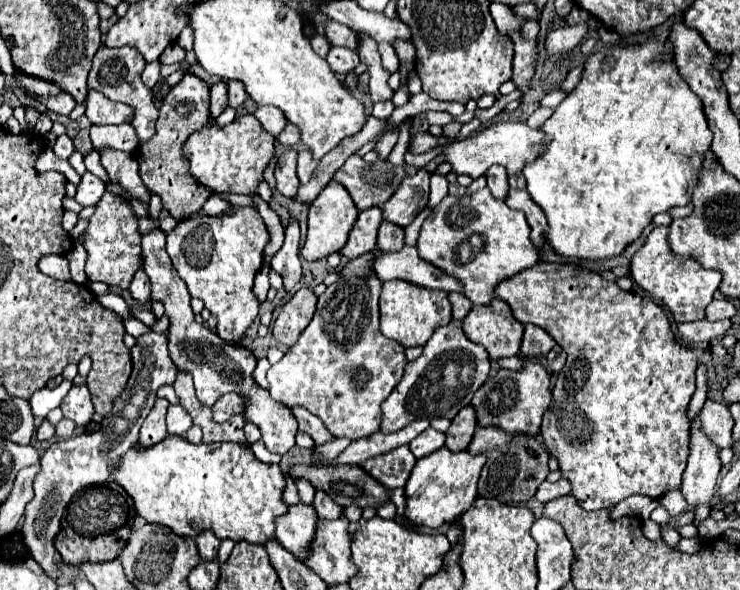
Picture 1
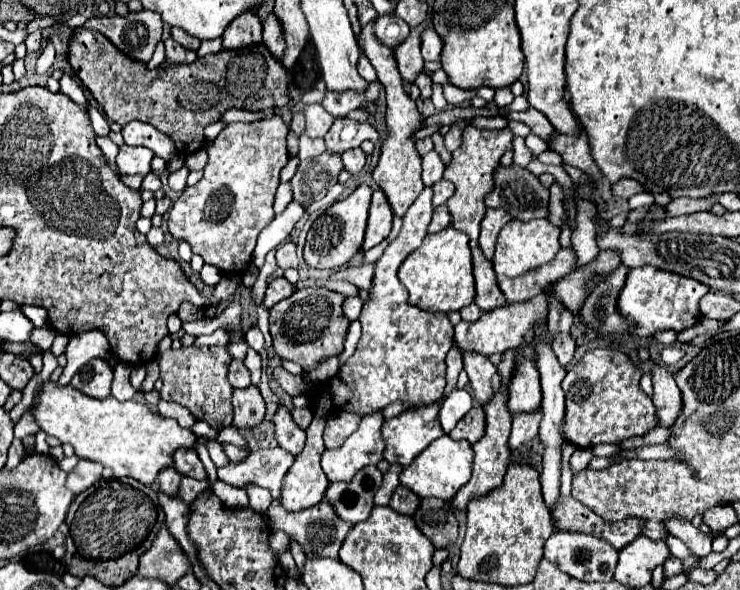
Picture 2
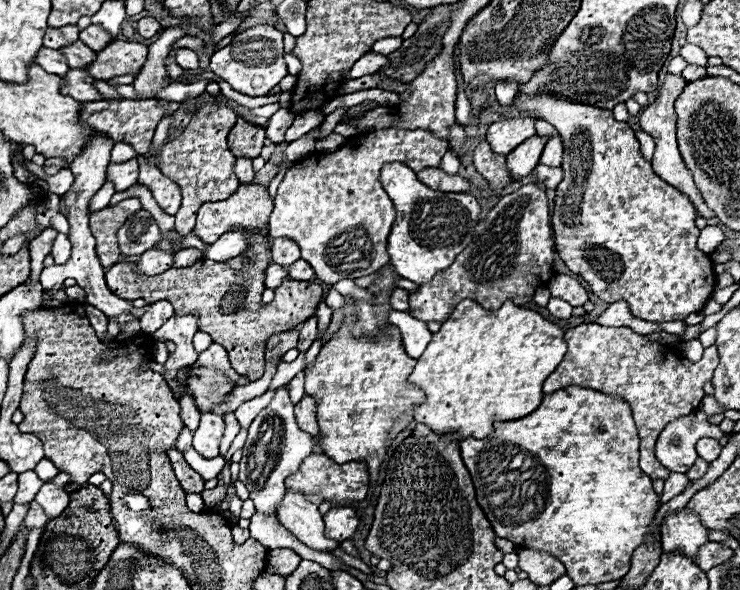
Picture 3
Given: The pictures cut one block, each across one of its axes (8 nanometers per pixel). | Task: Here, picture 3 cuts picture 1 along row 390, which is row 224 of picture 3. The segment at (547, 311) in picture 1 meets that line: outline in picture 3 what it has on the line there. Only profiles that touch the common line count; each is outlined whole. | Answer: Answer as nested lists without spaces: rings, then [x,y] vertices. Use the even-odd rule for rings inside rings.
[[[520,94],[516,100],[516,106],[520,112],[532,114],[536,118],[542,118],[546,122],[550,122],[558,134],[564,140],[564,162],[562,162],[562,170],[564,170],[564,180],[558,184],[556,188],[556,198],[554,198],[554,212],[552,212],[552,226],[554,226],[554,236],[556,236],[556,250],[560,254],[560,258],[564,260],[564,264],[578,276],[582,276],[590,288],[592,294],[598,296],[602,302],[614,304],[618,300],[626,300],[630,306],[632,316],[648,320],[648,322],[672,322],[672,320],[686,320],[690,314],[700,312],[704,308],[704,304],[710,300],[714,286],[716,286],[716,272],[714,272],[714,264],[712,258],[704,252],[700,252],[696,248],[696,238],[698,238],[698,228],[694,226],[694,218],[696,218],[696,210],[692,208],[692,202],[688,200],[688,196],[684,196],[682,192],[676,192],[676,188],[672,188],[670,184],[664,184],[664,180],[660,180],[654,172],[650,162],[642,156],[640,152],[640,144],[634,136],[634,130],[626,124],[626,122],[618,122],[612,116],[612,110],[602,110],[602,108],[594,108],[594,106],[584,106],[584,104],[574,104],[574,102],[566,102],[560,100],[556,96],[550,94],[538,94],[534,98]]]

